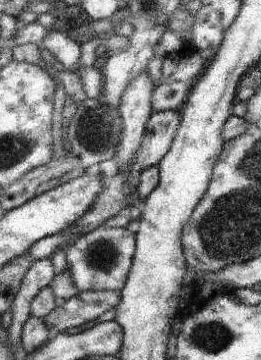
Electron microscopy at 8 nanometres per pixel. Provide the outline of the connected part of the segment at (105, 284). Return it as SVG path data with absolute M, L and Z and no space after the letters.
M100 227L79 238L76 244L66 248L69 271L80 293L90 291L122 291L126 286L136 254L136 234L126 228Z

